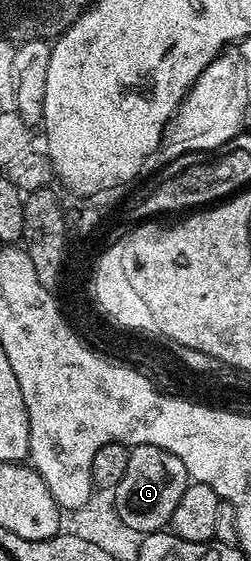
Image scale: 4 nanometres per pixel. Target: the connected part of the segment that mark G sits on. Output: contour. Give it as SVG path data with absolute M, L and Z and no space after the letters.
M136 445L131 449L121 483L113 490L117 514L126 526L144 535L166 530L188 484L185 463L177 455L169 455L161 445Z

